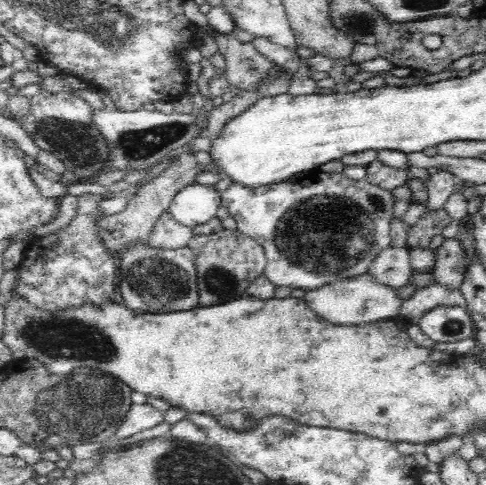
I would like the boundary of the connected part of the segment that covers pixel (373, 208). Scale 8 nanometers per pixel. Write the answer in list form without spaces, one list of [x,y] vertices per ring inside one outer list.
[[[315,171],[298,177],[293,182],[278,182],[258,189],[228,184],[221,190],[221,206],[237,222],[237,229],[246,237],[253,238],[264,249],[267,265],[263,275],[278,288],[303,288],[306,291],[338,279],[366,274],[376,255],[390,246],[390,221],[394,204],[398,200],[391,190],[372,184],[365,178],[350,179],[343,172]]]

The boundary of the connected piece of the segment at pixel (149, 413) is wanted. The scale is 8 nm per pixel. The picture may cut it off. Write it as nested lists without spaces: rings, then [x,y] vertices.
[[[132,403],[124,420],[120,423],[120,426],[115,430],[113,439],[122,440],[122,438],[128,438],[133,434],[138,434],[142,430],[148,430],[148,428],[154,428],[164,421],[164,413],[156,409],[154,406],[144,403],[135,404]]]

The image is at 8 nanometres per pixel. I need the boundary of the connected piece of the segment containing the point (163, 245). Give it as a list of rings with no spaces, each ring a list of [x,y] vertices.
[[[167,210],[156,221],[155,229],[152,230],[147,243],[152,248],[161,248],[162,250],[176,250],[186,247],[196,231],[189,229],[188,226],[178,224]]]

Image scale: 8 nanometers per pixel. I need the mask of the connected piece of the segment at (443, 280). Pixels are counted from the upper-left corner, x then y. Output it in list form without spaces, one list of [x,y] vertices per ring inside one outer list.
[[[459,236],[445,240],[435,250],[433,269],[433,284],[443,286],[448,290],[458,290],[462,284],[469,256],[465,253]]]

